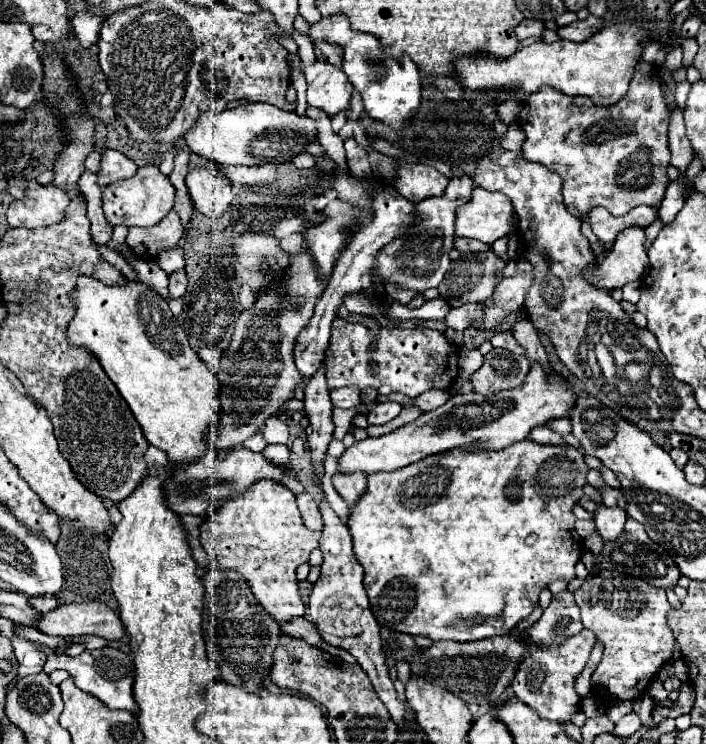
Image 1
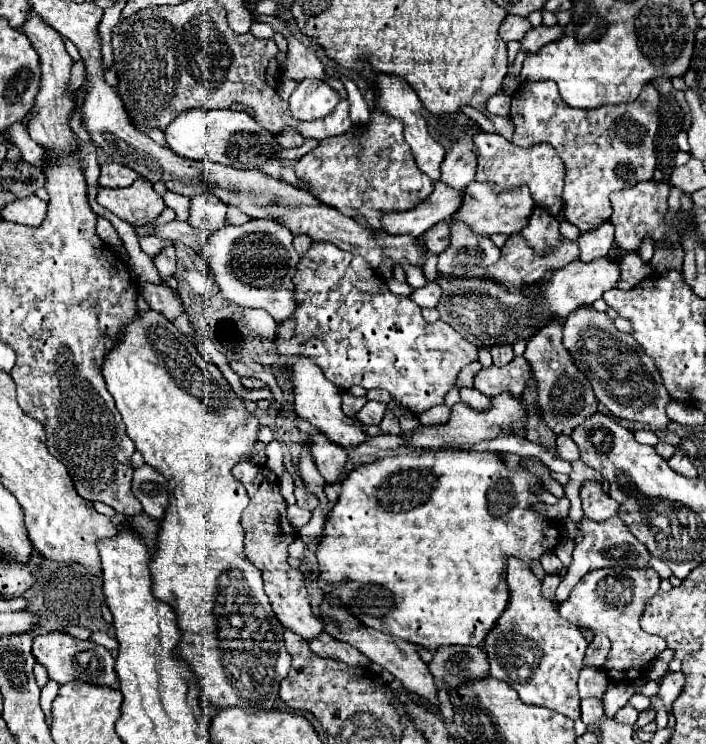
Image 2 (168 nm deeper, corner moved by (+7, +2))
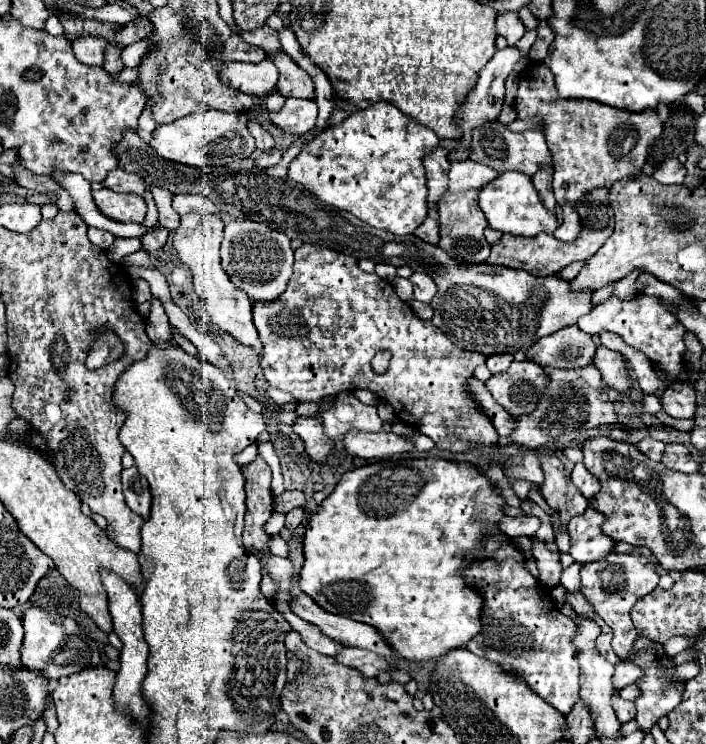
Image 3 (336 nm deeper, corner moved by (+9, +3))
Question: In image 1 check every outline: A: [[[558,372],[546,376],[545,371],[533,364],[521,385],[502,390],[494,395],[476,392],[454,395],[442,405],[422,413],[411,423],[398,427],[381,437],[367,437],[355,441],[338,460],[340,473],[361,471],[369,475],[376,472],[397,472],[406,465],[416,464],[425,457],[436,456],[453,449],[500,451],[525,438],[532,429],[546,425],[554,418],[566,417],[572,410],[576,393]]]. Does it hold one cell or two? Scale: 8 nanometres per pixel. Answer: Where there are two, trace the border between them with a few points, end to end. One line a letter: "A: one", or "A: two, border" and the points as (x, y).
A: one

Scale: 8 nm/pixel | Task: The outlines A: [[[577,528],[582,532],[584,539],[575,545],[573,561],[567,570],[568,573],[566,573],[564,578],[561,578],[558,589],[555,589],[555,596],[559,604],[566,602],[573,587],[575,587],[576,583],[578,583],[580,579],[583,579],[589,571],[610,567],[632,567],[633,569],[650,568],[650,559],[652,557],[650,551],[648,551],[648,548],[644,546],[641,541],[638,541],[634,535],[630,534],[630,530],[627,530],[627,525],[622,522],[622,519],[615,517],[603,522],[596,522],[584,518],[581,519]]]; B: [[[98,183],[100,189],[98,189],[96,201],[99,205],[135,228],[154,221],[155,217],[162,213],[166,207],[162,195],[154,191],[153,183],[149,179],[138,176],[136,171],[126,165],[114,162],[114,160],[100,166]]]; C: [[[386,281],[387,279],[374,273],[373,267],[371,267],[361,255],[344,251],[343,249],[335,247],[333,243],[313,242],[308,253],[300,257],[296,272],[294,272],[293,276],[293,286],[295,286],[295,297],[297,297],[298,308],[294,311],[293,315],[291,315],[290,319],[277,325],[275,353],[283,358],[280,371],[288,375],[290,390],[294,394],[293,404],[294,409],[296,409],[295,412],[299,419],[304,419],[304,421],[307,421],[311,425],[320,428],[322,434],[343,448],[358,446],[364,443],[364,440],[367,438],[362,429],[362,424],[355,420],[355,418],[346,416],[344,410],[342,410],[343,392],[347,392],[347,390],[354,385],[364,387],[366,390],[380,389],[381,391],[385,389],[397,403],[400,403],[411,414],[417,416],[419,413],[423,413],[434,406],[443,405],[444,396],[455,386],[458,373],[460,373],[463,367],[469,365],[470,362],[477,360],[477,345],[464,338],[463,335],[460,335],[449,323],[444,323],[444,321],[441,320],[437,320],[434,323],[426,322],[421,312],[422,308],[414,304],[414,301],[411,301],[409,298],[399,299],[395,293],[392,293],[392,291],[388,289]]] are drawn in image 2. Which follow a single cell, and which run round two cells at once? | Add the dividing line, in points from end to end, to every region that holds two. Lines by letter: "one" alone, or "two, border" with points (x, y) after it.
A: one
B: two, border (139, 176), (127, 186), (100, 188)
C: two, border (290, 385), (289, 367), (293, 360), (301, 355), (308, 357), (328, 380), (343, 391)

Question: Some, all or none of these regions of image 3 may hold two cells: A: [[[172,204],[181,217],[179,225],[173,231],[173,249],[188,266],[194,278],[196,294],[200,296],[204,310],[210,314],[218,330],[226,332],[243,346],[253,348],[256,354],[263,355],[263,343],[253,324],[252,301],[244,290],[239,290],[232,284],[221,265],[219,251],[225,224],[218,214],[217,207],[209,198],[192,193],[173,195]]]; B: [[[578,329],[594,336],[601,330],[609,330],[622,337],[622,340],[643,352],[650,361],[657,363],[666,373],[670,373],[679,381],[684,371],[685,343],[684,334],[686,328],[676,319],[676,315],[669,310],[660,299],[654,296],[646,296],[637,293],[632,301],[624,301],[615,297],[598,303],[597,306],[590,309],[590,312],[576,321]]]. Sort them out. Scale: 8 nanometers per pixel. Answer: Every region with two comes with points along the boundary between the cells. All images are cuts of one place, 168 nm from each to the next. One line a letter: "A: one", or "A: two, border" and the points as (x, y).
A: two, border (217, 214), (190, 212), (181, 217)
B: one

